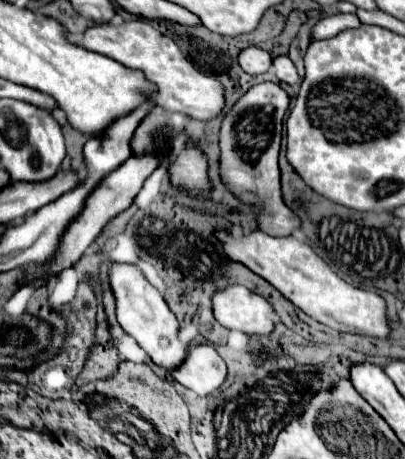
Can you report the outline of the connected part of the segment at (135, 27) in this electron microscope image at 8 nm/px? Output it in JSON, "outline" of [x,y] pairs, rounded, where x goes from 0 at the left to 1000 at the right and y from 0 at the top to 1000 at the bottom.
{"outline":[[[333,41],[291,57],[225,59],[210,68],[195,98],[220,111],[264,120],[304,142],[319,142],[323,150],[348,150],[358,168],[373,172],[393,190],[393,198],[378,211],[383,224],[393,224],[393,233],[402,233],[417,246],[457,246],[496,264],[516,264],[551,251],[551,237],[556,237],[551,181],[536,168],[491,155],[467,122],[462,129],[462,118],[442,105],[422,78],[393,72],[358,44]]]}

